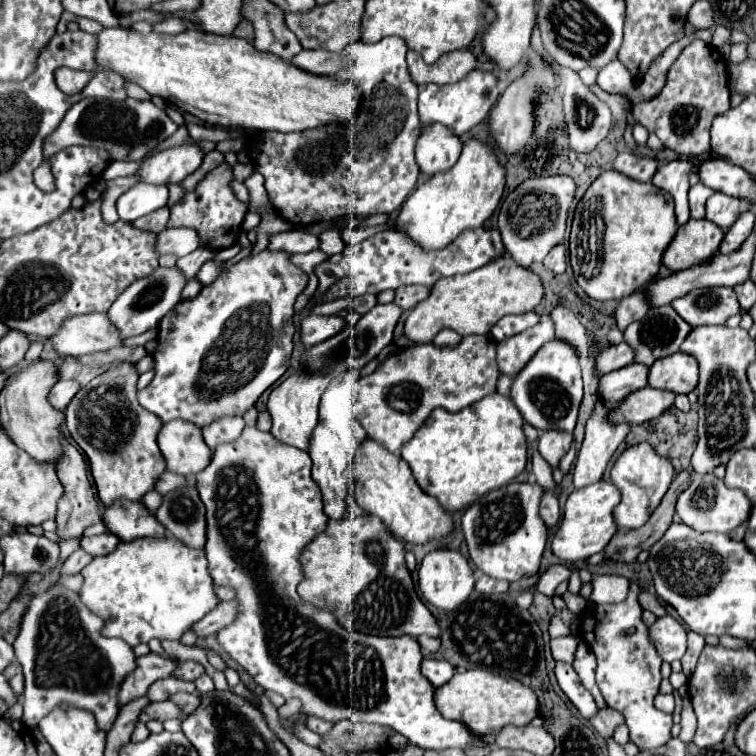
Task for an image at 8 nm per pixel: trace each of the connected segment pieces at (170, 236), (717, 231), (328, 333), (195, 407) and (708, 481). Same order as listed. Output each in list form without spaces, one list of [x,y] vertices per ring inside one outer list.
[[[187,226],[163,230],[157,242],[159,254],[177,254],[179,258],[191,254],[199,246],[201,246],[201,240],[197,238],[197,232],[193,232],[193,228],[187,228]]]
[[[689,220],[677,230],[677,236],[663,254],[663,264],[671,272],[709,262],[719,250],[723,230],[709,220]]]
[[[309,314],[301,322],[301,342],[307,348],[315,346],[315,344],[331,338],[333,334],[339,334],[343,326],[345,326],[345,320],[343,320],[341,314],[333,314],[333,316],[315,316],[315,314]]]
[[[269,248],[251,254],[251,258],[231,264],[211,284],[203,286],[195,298],[181,300],[169,314],[165,314],[157,326],[159,346],[153,354],[155,378],[145,390],[139,390],[141,406],[157,414],[163,422],[183,418],[199,428],[221,416],[243,416],[253,408],[257,398],[285,374],[293,352],[293,304],[307,286],[309,276],[289,258],[289,252]]]
[[[713,474],[695,476],[691,486],[677,500],[677,514],[681,522],[697,532],[731,532],[749,518],[749,512],[751,512],[749,498],[741,490],[727,488],[723,480],[715,478]]]

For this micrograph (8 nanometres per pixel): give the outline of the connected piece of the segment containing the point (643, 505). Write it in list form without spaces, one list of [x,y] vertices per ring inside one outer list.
[[[639,442],[629,446],[611,468],[611,482],[621,490],[621,504],[615,508],[615,520],[619,528],[639,528],[647,522],[649,514],[659,506],[661,498],[673,482],[673,464],[655,452],[649,442]]]

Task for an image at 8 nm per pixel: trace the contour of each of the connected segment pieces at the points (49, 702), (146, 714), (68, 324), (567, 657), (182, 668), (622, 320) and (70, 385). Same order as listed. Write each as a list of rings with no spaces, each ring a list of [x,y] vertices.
[[[59,580],[47,592],[31,598],[21,620],[21,630],[13,642],[15,656],[25,674],[23,722],[27,726],[37,726],[49,710],[69,702],[69,706],[89,710],[99,730],[111,730],[119,714],[117,688],[125,680],[125,674],[133,670],[135,654],[125,642],[105,638],[101,626],[101,618],[81,602],[77,592],[63,588]]]
[[[165,700],[165,702],[153,702],[149,704],[143,712],[141,712],[141,722],[149,722],[149,720],[159,720],[159,722],[165,722],[169,718],[177,718],[177,720],[185,720],[187,714],[175,706],[171,700]]]
[[[83,314],[73,316],[63,322],[61,330],[51,336],[55,350],[65,356],[83,356],[91,352],[103,352],[123,344],[121,334],[103,314]]]
[[[575,634],[561,636],[561,638],[553,638],[551,640],[551,654],[553,654],[555,660],[573,662],[573,654],[575,654],[577,644],[579,644],[579,638]]]
[[[179,662],[179,668],[175,670],[175,676],[181,680],[195,680],[197,676],[201,676],[205,672],[205,668],[199,662]]]
[[[643,290],[631,294],[629,298],[623,298],[617,312],[615,312],[615,320],[617,320],[617,328],[625,330],[631,322],[641,320],[645,314],[649,312],[649,302],[643,294]]]
[[[59,380],[59,382],[53,386],[53,390],[51,390],[51,394],[49,394],[49,400],[51,400],[51,404],[53,404],[55,408],[65,410],[67,404],[71,402],[71,398],[77,394],[79,388],[81,388],[81,386],[79,386],[79,382],[75,382],[75,380]]]

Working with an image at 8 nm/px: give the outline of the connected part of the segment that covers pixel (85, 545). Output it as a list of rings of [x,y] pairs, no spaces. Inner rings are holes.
[[[103,532],[99,536],[85,536],[81,540],[81,548],[87,550],[91,556],[103,556],[103,554],[109,554],[117,548],[119,544],[119,538],[111,532]]]

